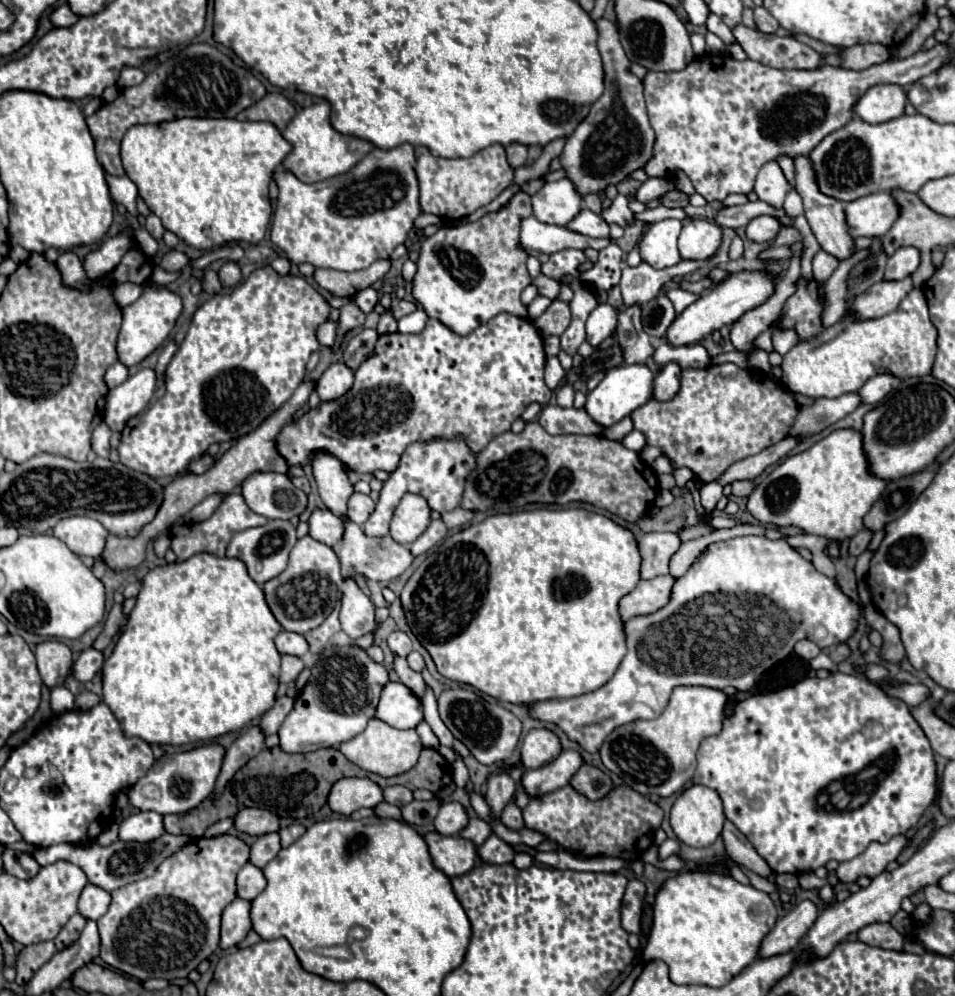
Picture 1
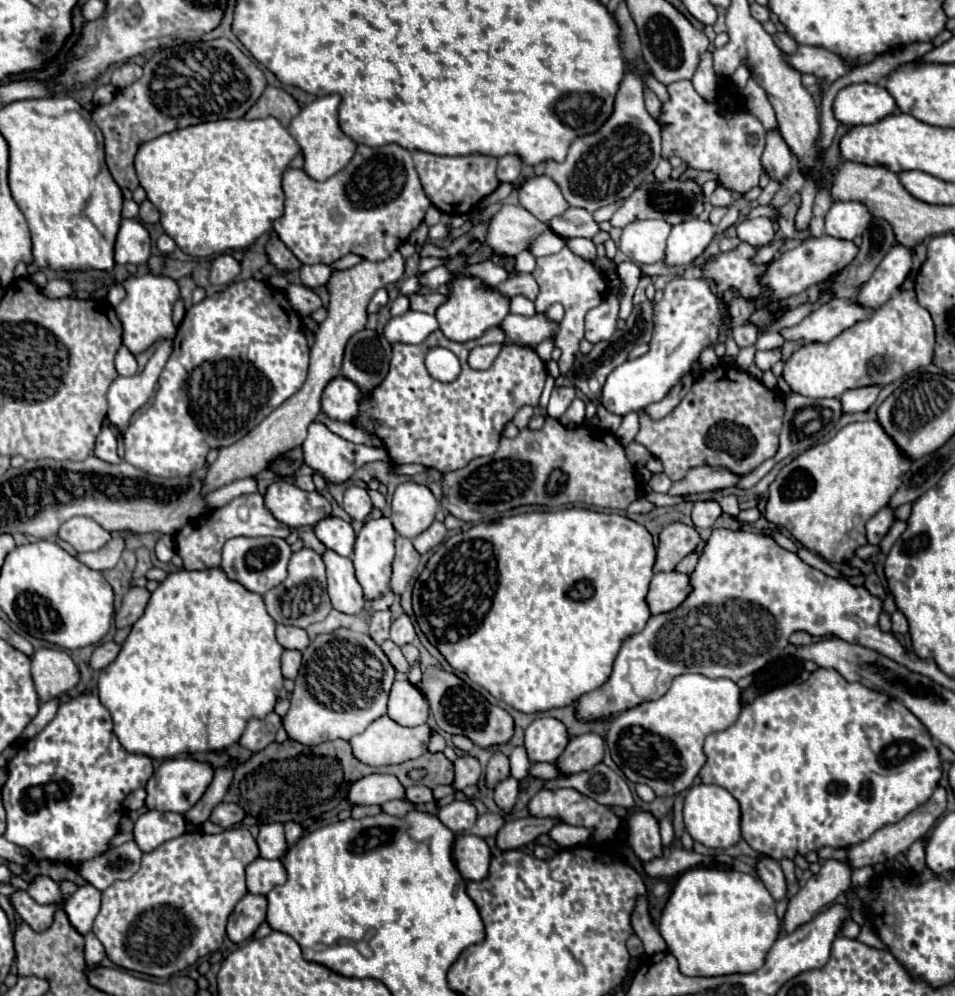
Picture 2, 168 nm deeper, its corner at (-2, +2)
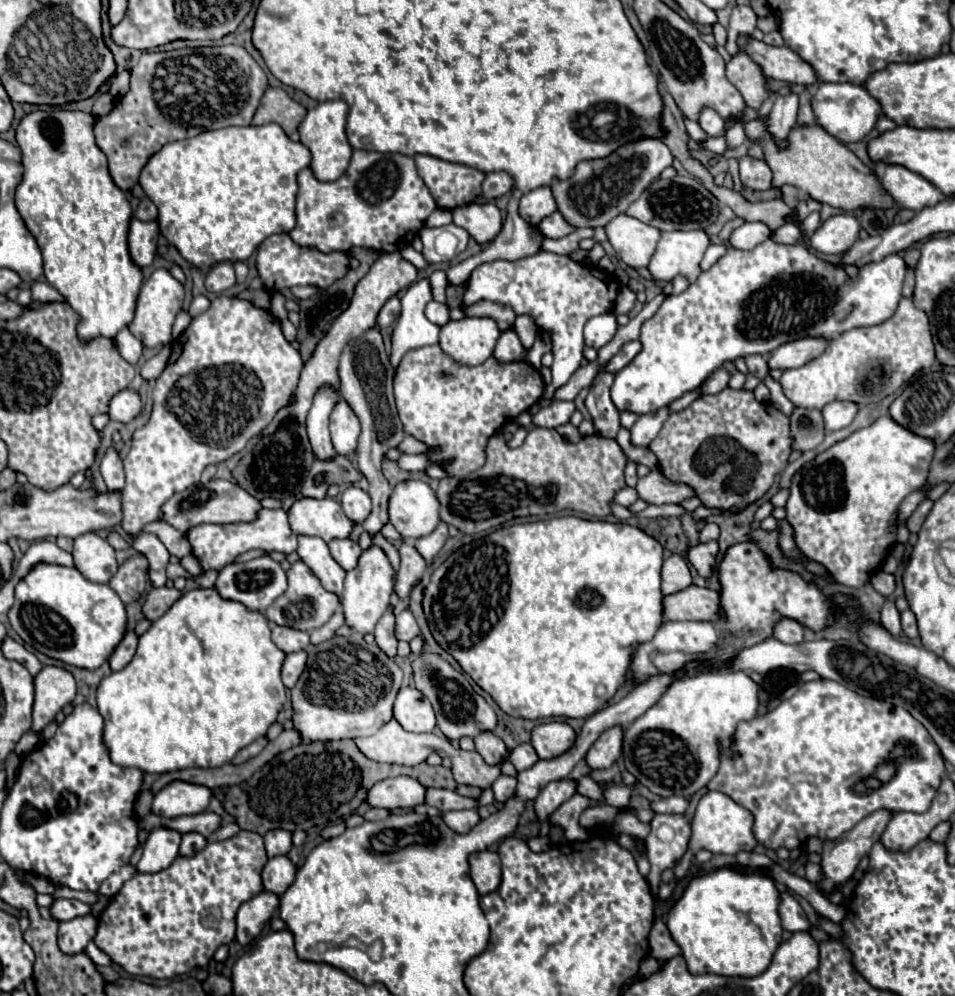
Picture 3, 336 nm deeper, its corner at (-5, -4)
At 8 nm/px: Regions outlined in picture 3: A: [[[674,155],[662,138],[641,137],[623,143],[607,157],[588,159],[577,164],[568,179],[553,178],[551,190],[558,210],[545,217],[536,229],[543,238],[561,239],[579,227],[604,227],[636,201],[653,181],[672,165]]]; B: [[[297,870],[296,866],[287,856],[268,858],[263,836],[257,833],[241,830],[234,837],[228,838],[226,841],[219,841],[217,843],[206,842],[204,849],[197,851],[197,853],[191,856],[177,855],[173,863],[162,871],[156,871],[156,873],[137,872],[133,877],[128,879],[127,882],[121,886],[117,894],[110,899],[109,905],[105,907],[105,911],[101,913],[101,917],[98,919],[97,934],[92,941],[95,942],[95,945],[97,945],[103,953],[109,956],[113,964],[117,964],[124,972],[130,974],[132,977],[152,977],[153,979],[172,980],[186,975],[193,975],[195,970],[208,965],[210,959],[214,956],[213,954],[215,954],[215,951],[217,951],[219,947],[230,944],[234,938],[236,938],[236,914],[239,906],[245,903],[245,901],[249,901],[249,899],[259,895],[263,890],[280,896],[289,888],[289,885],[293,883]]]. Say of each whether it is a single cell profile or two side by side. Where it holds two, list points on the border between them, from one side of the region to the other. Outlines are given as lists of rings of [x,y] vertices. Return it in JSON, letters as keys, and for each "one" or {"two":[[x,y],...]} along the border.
{"A":{"two":[[558,209],[567,219],[576,227]]},"B":{"two":[[268,858],[260,873],[261,884],[264,889]]}}

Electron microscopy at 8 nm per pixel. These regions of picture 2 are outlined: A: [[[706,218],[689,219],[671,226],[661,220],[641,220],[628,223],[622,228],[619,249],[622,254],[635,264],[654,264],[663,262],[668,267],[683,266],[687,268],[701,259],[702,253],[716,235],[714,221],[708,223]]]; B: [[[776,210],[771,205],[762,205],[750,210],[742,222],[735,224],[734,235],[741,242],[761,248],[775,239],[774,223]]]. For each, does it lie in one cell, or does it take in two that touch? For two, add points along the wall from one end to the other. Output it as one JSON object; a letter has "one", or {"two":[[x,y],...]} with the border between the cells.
{"A":{"two":[[672,226],[665,241],[663,261]]},"B":{"two":[[744,220],[763,215],[774,222]]}}

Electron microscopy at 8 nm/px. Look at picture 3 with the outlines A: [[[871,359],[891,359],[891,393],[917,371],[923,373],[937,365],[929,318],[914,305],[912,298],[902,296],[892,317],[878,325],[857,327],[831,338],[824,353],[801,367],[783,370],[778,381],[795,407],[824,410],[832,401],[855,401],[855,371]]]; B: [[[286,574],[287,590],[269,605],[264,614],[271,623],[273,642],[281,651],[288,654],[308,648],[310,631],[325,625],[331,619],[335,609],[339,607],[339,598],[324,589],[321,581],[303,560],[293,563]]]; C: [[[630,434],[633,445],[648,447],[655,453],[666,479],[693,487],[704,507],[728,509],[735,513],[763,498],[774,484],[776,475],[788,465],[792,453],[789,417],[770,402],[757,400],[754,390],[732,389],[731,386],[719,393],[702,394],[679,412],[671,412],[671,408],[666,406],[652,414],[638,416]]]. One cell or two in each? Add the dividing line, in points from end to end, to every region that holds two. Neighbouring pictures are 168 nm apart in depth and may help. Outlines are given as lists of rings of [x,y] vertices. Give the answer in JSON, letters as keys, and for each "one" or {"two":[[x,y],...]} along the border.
{"A":"one","B":{"two":[[271,623],[290,627],[309,632]]},"C":{"two":[[672,412],[660,429],[648,446]]}}

